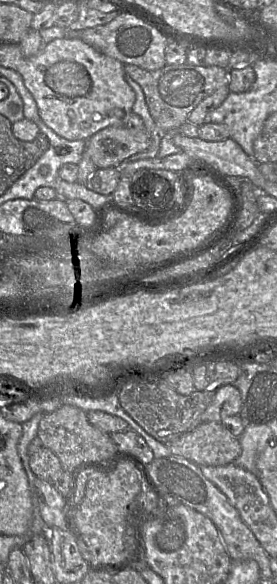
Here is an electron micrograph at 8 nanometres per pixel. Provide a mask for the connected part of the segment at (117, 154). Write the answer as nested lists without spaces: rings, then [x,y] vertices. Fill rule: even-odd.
[[[106,127],[93,136],[86,143],[86,152],[97,168],[120,167],[121,163],[130,156],[145,151],[151,144],[151,137],[144,128],[130,130],[127,127]]]

